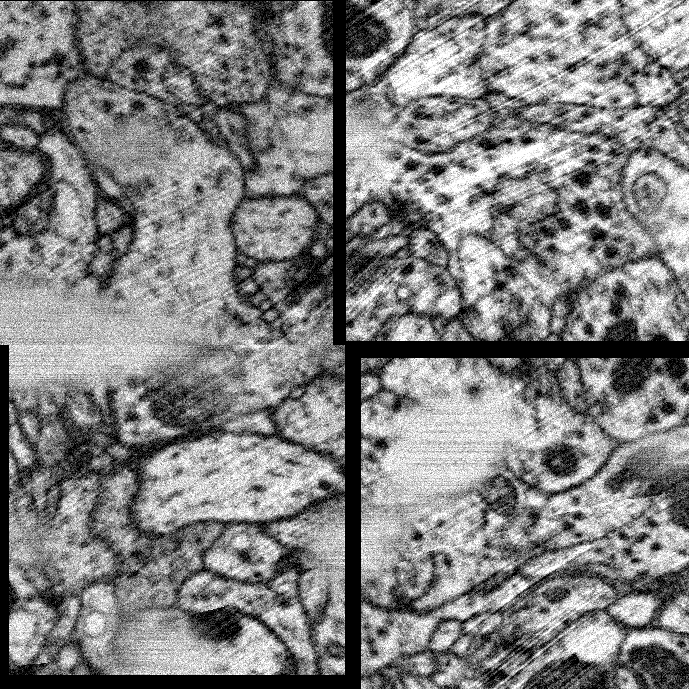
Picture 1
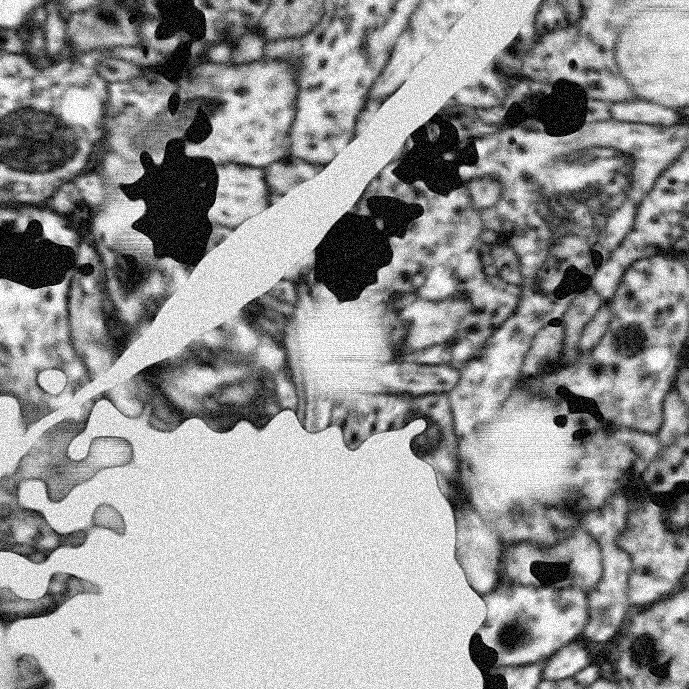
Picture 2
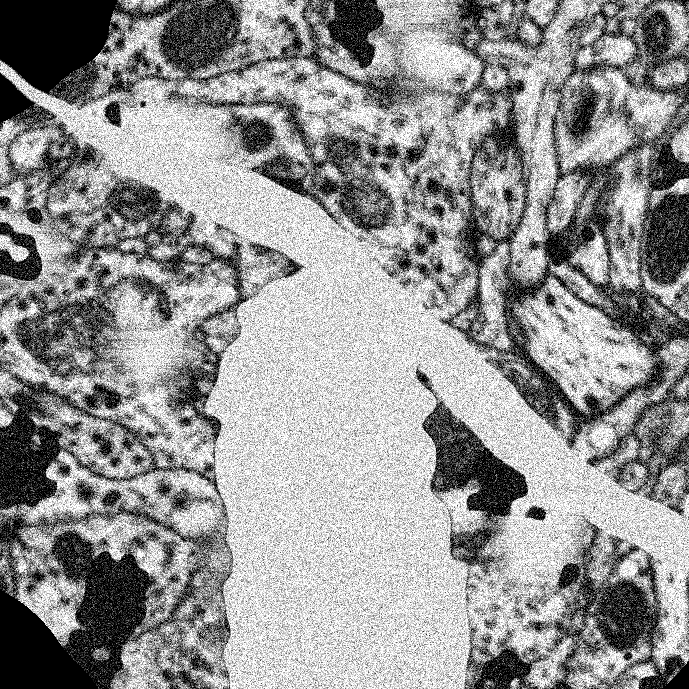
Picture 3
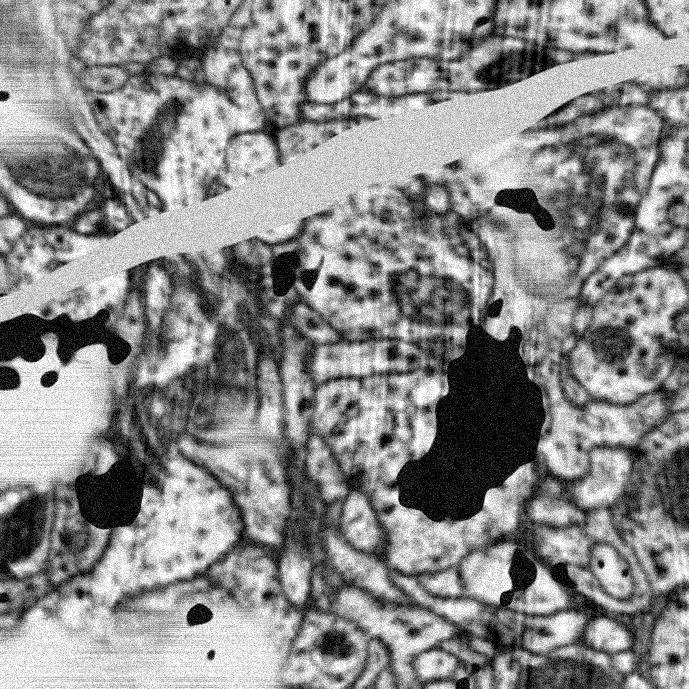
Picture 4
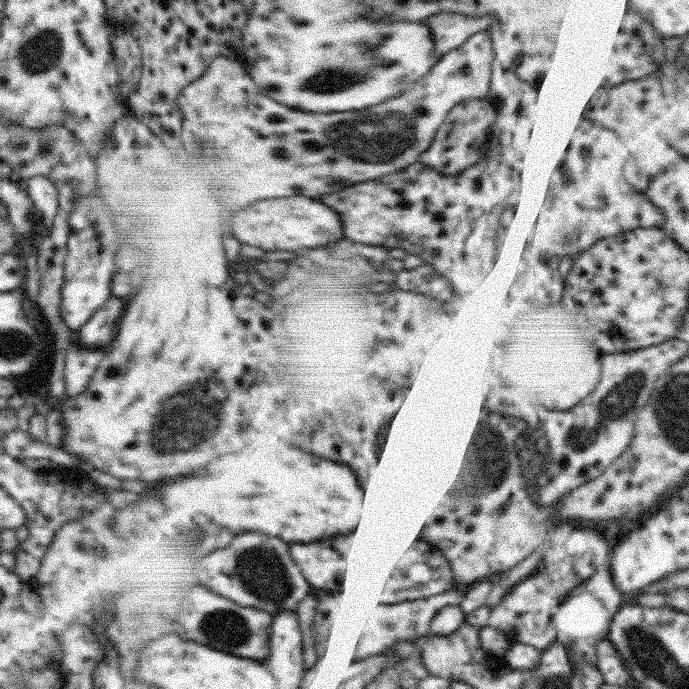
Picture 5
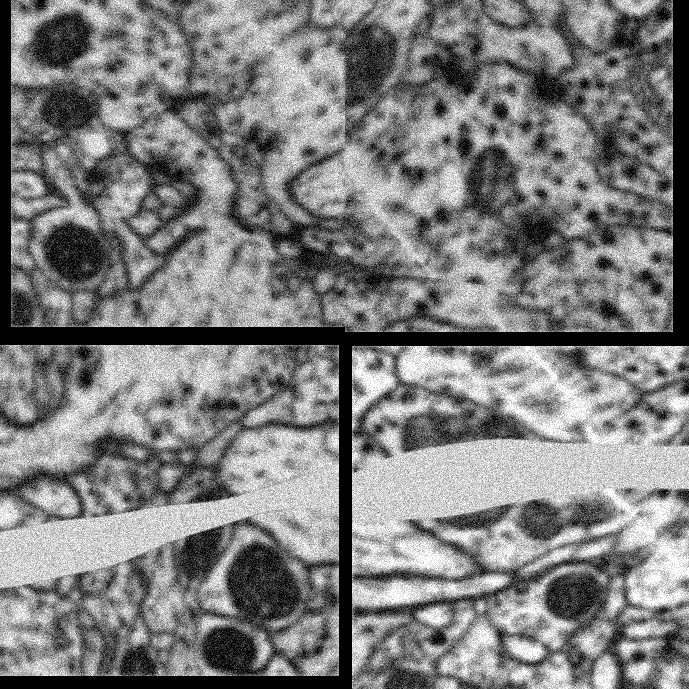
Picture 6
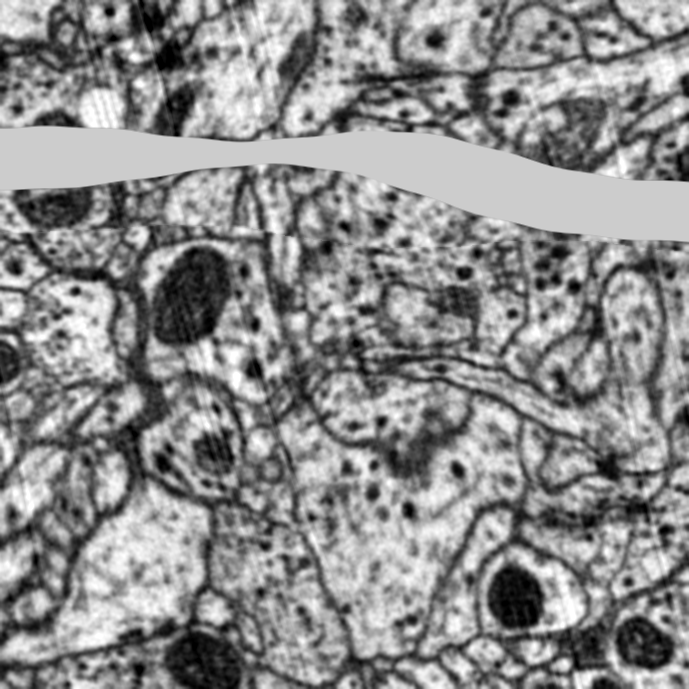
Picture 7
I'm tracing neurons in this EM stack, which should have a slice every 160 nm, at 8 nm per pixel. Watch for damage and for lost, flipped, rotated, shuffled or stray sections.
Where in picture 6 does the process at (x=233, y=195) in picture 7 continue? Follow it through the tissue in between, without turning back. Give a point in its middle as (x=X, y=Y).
(x=339, y=186)

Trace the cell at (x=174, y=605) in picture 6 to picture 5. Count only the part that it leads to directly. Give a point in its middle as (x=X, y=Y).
(x=86, y=572)

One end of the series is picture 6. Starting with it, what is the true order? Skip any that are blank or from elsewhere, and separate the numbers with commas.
6, 5, 1, 3, 4, 2, 7

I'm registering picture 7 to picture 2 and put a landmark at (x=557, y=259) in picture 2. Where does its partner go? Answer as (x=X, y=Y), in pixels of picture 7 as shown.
(x=550, y=270)

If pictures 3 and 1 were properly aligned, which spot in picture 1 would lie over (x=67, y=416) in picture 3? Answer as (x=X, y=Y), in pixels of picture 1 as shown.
(x=486, y=123)

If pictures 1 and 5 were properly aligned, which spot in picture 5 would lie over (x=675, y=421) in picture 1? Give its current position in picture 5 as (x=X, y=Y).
(x=665, y=333)

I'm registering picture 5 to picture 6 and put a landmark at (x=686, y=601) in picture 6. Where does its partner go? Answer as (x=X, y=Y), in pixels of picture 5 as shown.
(x=681, y=575)

